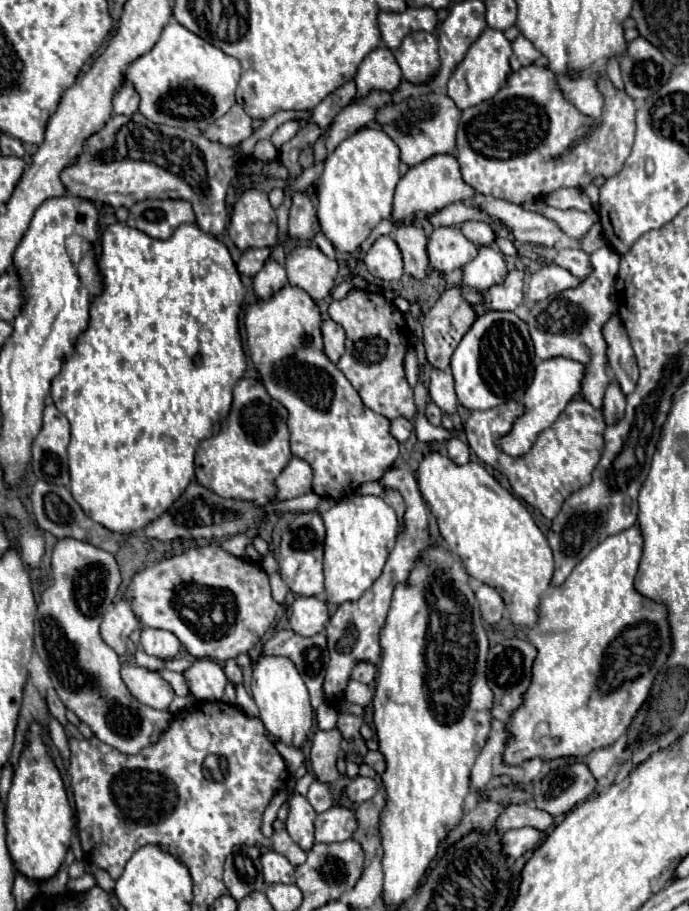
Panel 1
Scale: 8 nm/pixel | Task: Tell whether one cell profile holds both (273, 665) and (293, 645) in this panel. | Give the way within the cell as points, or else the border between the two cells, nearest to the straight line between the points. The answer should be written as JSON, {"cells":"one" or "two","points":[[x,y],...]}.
{"cells":"two","points":[[259,652],[285,656],[294,662],[306,683],[314,712]]}

